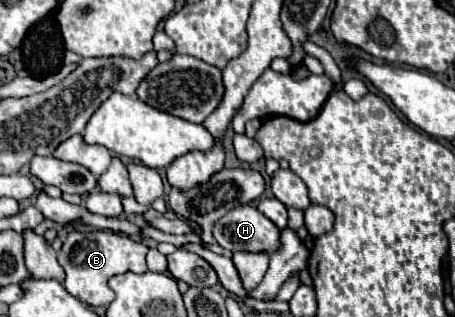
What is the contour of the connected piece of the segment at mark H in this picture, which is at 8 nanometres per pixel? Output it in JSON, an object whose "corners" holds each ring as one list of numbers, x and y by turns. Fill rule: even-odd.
{"corners":[[237,206,229,210,215,226,217,244,231,252,277,252,281,248,281,230,255,206]]}

